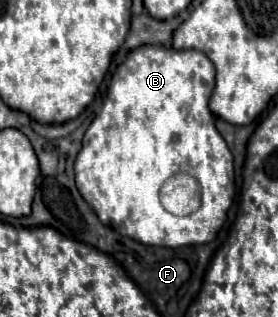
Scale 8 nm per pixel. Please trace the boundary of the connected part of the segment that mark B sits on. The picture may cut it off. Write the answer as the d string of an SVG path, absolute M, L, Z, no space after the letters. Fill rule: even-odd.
M141 45L129 51L127 59L117 67L109 83L109 97L101 113L93 119L83 137L83 147L75 161L77 187L99 217L101 223L113 227L121 235L157 247L201 245L215 239L227 219L227 209L233 199L233 155L215 127L215 117L209 111L209 97L215 87L215 67L209 57L197 49L177 51L165 45ZM175 173L187 173L201 185L201 207L189 217L175 217L163 209L159 189Z

